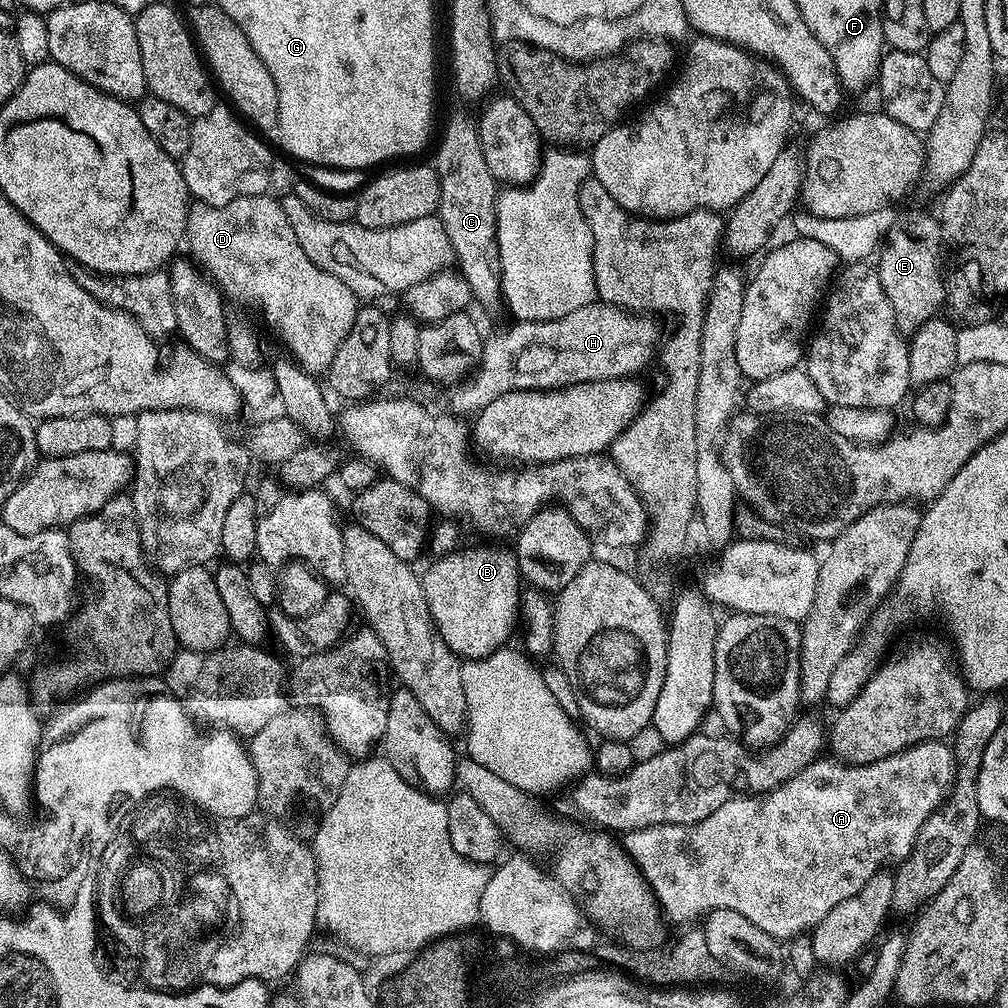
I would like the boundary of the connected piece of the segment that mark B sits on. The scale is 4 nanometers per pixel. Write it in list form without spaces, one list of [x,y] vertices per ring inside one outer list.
[[[458,548],[445,553],[421,577],[423,593],[440,637],[461,659],[477,660],[503,647],[518,622],[522,577],[513,549]]]

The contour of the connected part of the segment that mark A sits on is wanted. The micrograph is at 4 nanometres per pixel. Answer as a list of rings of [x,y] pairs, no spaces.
[[[923,740],[921,744],[916,744],[912,748],[903,748],[898,754],[890,754],[878,762],[870,762],[869,764],[846,764],[844,761],[835,758],[827,758],[828,760],[824,759],[825,758],[817,758],[814,762],[810,762],[810,766],[806,766],[798,774],[794,774],[794,778],[790,778],[785,784],[779,784],[774,790],[770,790],[763,794],[735,796],[732,800],[722,802],[722,806],[718,806],[718,810],[714,810],[714,814],[710,814],[706,818],[702,818],[693,824],[659,824],[658,826],[650,826],[649,828],[643,828],[642,830],[623,833],[623,851],[630,857],[631,863],[642,873],[644,880],[647,881],[649,889],[654,893],[655,903],[662,909],[663,915],[668,915],[676,924],[688,924],[691,920],[697,919],[696,921],[699,921],[701,917],[711,912],[713,908],[717,908],[718,910],[734,910],[738,914],[742,914],[742,918],[754,922],[754,926],[758,926],[758,930],[770,934],[778,942],[791,941],[793,938],[815,928],[817,918],[830,914],[830,910],[834,910],[834,906],[838,906],[838,902],[846,902],[846,898],[852,898],[854,894],[858,894],[858,890],[862,890],[862,886],[866,886],[866,882],[870,882],[870,878],[874,878],[881,869],[883,869],[880,867],[882,867],[884,863],[893,863],[892,865],[895,865],[897,862],[907,858],[912,852],[914,842],[918,838],[918,834],[922,830],[926,818],[930,818],[930,814],[934,814],[939,810],[941,804],[948,799],[948,794],[952,791],[952,783],[956,780],[956,759],[954,758],[951,747],[949,747],[947,743],[938,740]]]

